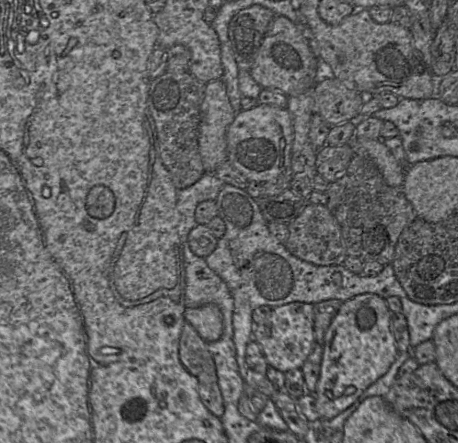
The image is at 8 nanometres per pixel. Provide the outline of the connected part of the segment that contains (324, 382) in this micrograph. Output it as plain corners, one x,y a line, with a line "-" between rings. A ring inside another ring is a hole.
363,293
343,302
326,331
320,376
315,392
312,393
319,402
321,422
327,423
350,407
369,386
388,372
398,354
392,333
392,312
384,298
376,294

